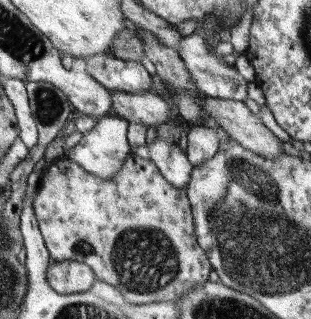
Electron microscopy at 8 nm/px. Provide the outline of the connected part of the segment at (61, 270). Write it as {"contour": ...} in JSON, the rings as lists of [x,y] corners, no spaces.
{"contour":[[[66,259],[66,261],[54,261],[54,265],[48,267],[48,283],[54,291],[62,295],[70,295],[70,293],[88,295],[94,281],[96,275],[86,263]]]}

